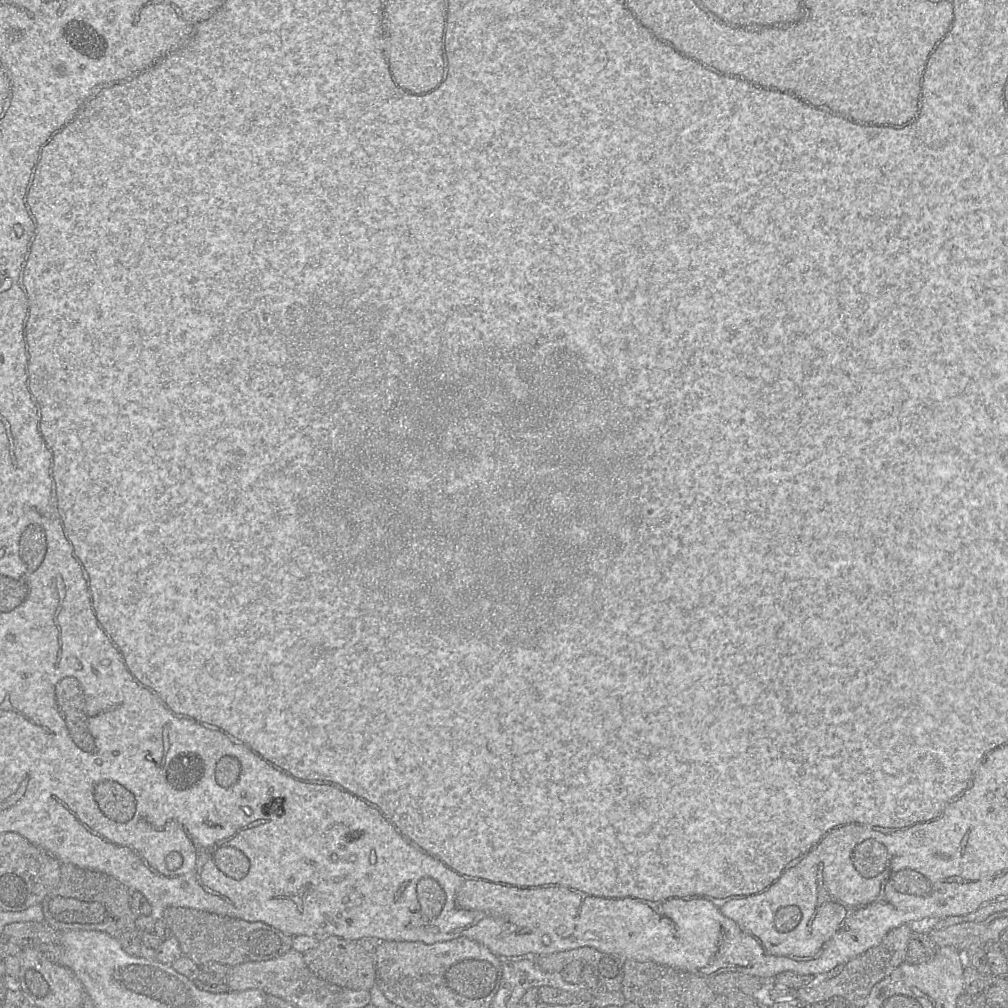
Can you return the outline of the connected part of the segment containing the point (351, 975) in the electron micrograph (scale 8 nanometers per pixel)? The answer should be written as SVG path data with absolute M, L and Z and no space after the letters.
M337 936L320 939L319 944L303 953L308 968L319 978L352 990L368 990L376 986L376 963L374 954L365 951L356 941Z

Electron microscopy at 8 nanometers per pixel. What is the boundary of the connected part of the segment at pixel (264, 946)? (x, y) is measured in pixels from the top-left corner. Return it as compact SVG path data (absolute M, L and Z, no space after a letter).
M166 907L157 914L178 939L182 954L200 967L209 962L232 967L249 961L266 961L281 957L292 948L293 937L263 922L249 922L188 907Z

